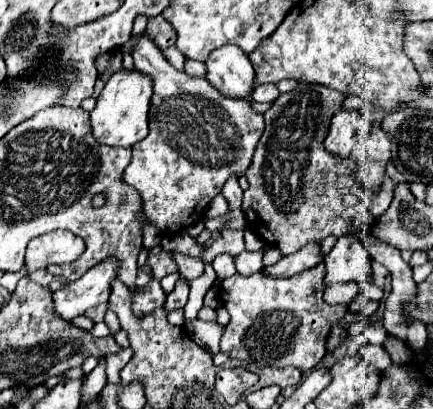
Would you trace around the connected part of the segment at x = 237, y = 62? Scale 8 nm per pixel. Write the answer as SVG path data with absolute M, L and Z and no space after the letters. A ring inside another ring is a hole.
M234 44L214 50L208 60L208 82L228 98L250 98L256 72L248 56Z

